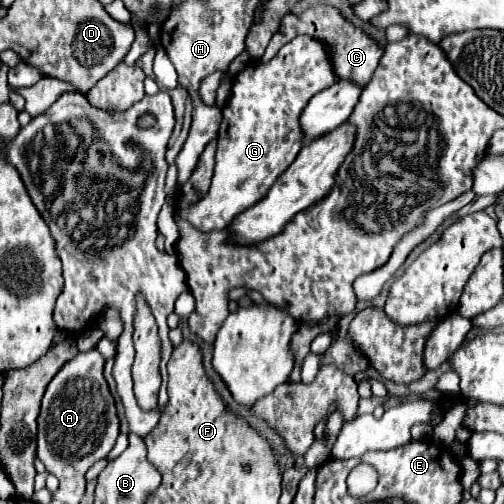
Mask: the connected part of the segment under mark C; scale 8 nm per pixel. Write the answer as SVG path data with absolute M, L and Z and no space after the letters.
M313 5L307 11L303 11L301 15L285 15L281 19L281 25L277 29L277 33L271 37L269 45L265 49L265 53L261 61L269 61L289 39L297 37L297 35L309 35L315 37L319 41L325 41L331 47L331 55L333 55L333 69L337 77L345 77L351 81L357 81L361 87L369 83L373 71L379 65L379 59L383 55L383 47L377 45L377 41L373 37L369 37L365 31L361 31L359 27L355 27L353 23L349 23L335 7L331 5Z

